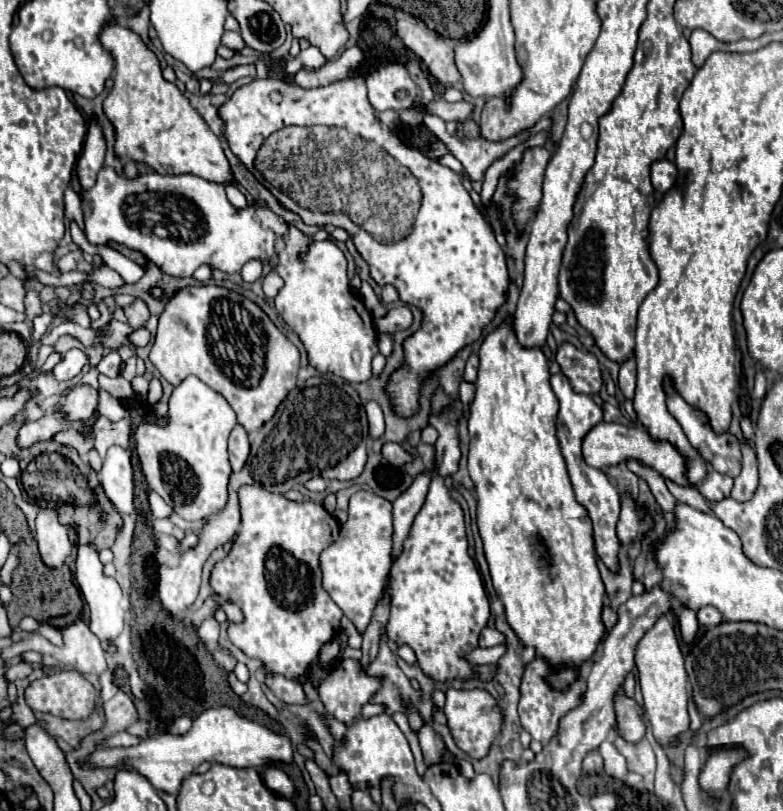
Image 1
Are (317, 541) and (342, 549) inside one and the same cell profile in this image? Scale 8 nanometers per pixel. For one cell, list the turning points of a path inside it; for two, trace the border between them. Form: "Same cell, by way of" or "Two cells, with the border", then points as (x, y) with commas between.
Two cells, with the border (341, 526), (339, 539), (328, 548), (325, 548), (320, 555), (320, 567), (323, 573), (322, 583), (335, 603)

